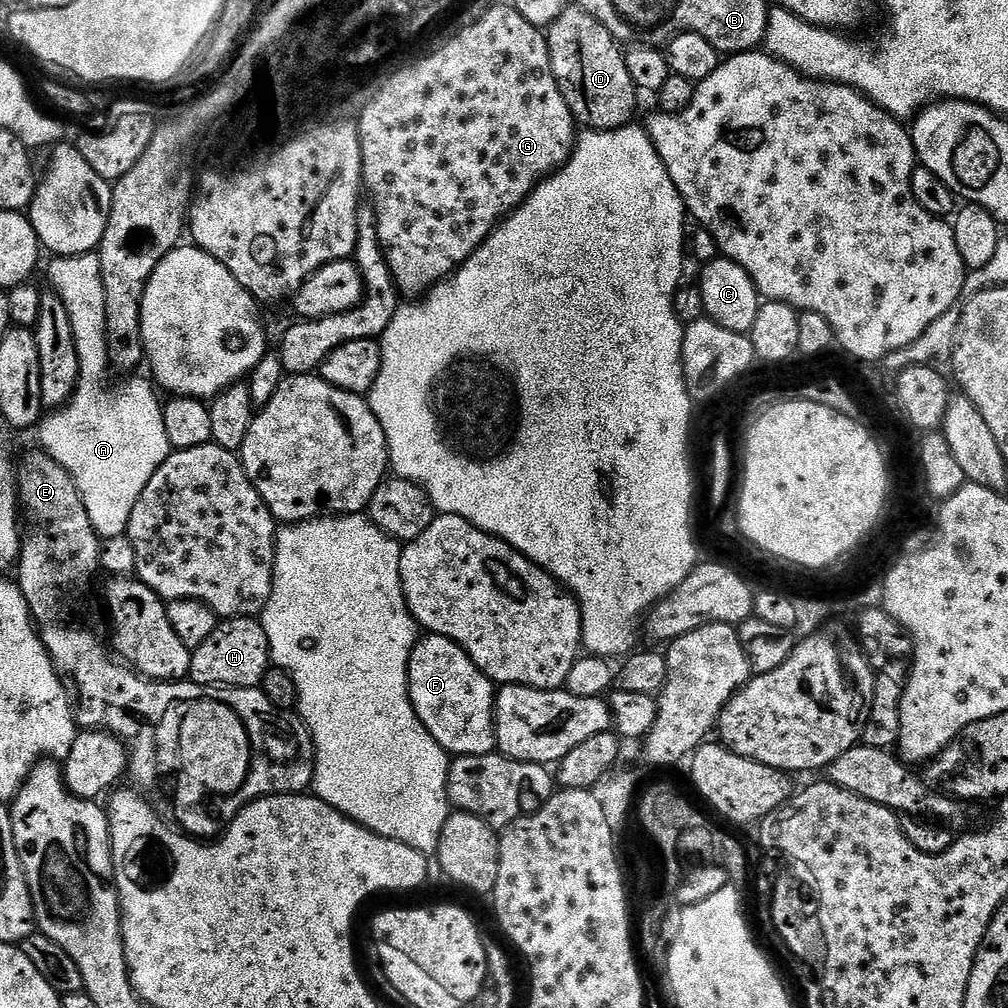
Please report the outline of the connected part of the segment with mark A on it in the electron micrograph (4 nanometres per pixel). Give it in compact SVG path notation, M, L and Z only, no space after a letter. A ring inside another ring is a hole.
M96 254L83 256L61 256L52 260L51 287L62 298L66 310L70 314L70 326L74 330L74 342L78 350L80 363L80 379L77 380L72 401L65 412L56 410L52 416L39 425L39 447L50 453L76 481L82 502L86 506L86 514L90 514L90 522L96 535L104 540L127 533L130 514L134 514L134 506L138 498L146 490L150 478L172 455L174 449L166 434L164 421L164 404L156 397L157 389L151 379L143 380L136 376L125 388L111 392L104 379L108 376L108 360L110 361L110 345L108 342L108 323L106 322L106 290L102 286L102 266Z

